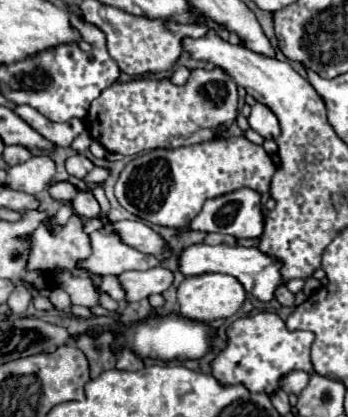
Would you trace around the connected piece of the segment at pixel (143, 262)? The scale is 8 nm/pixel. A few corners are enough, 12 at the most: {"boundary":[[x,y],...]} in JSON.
{"boundary":[[91,236],[91,256],[79,268],[95,276],[151,270],[157,256],[119,242]]}

